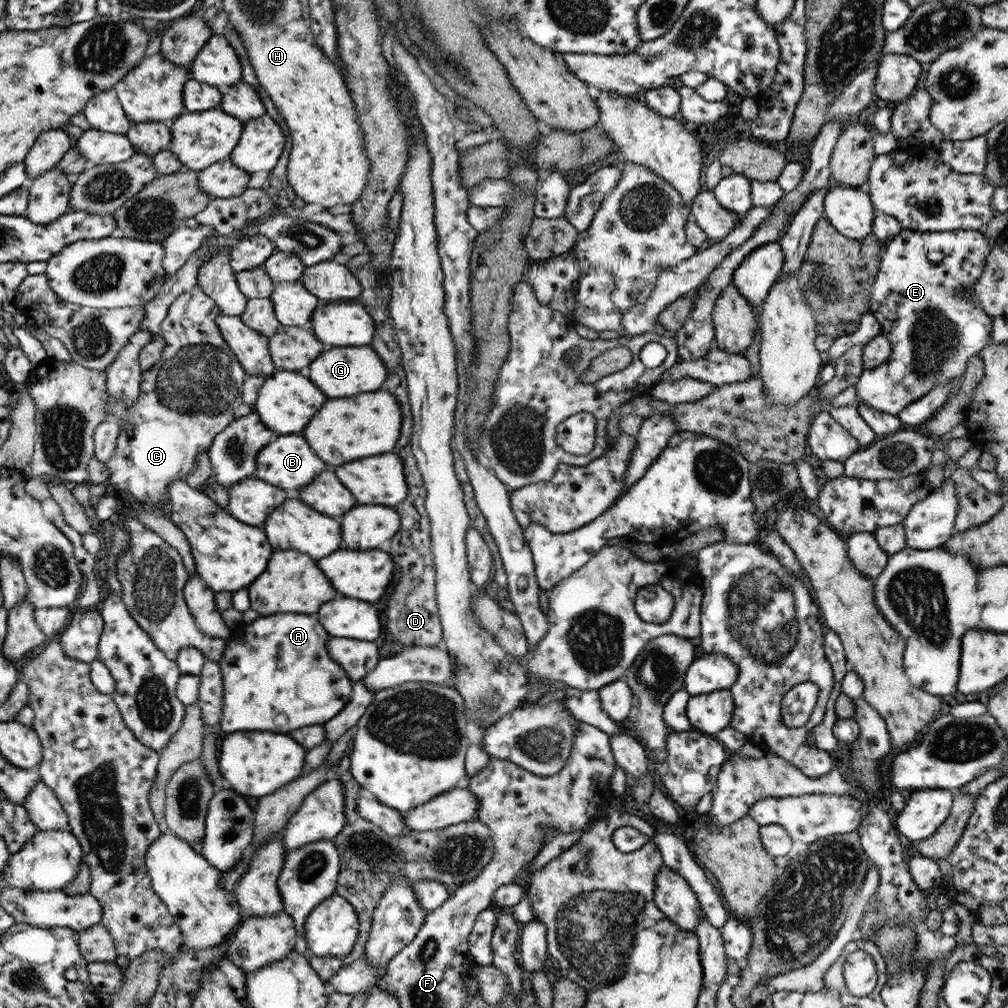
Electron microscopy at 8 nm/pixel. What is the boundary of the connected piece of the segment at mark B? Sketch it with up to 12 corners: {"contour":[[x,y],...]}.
{"contour":[[294,434],[257,454],[264,482],[295,493],[326,464]]}

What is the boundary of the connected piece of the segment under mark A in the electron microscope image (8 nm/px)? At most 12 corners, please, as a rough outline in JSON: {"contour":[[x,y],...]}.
{"contour":[[316,614],[233,628],[222,734],[324,725],[353,682]]}

